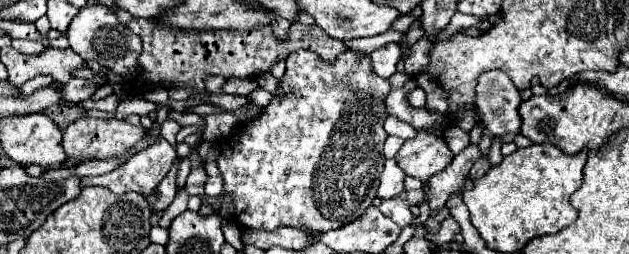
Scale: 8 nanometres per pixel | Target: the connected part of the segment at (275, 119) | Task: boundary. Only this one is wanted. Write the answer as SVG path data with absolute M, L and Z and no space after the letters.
M297 50L293 54L289 54L287 58L287 70L285 76L281 80L283 86L283 94L293 94L291 98L283 98L283 100L273 100L265 112L253 120L251 124L239 124L233 128L233 132L221 140L221 156L217 160L225 188L223 192L231 194L233 204L235 204L235 220L243 226L249 228L261 228L261 230L273 230L279 226L307 226L313 232L321 234L325 230L333 230L333 228L341 228L349 222L353 222L355 218L359 218L373 202L373 198L377 196L377 188L381 184L381 174L383 174L383 142L387 138L387 132L383 130L383 120L385 120L385 104L383 98L389 94L389 82L383 78L377 78L371 70L369 70L369 58L361 52L351 52L347 50L345 54L341 54L341 58L337 58L337 66L325 66L321 62L321 58L317 58L317 54L309 54L309 50Z

